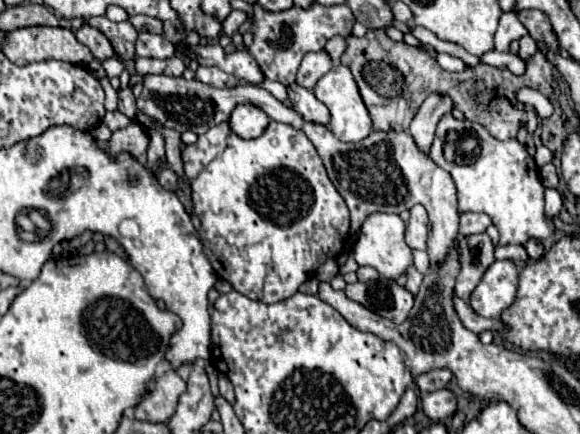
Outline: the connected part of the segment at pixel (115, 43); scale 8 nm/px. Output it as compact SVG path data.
M98 16L98 18L90 18L88 20L90 26L98 28L112 44L116 56L120 60L134 60L134 42L136 42L136 28L124 20L124 22L110 22L106 16Z

